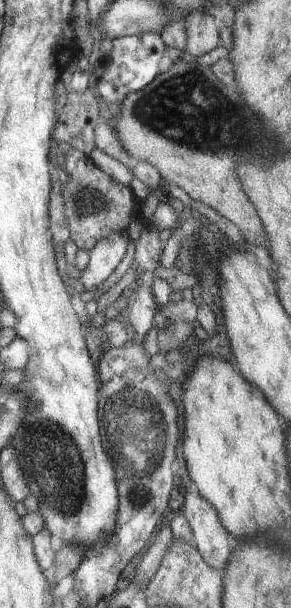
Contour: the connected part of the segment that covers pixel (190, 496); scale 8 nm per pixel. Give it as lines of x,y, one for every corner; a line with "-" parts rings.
186,493
183,516
191,527
192,540
208,567
221,571
229,557
229,533
219,523
217,513
198,493

